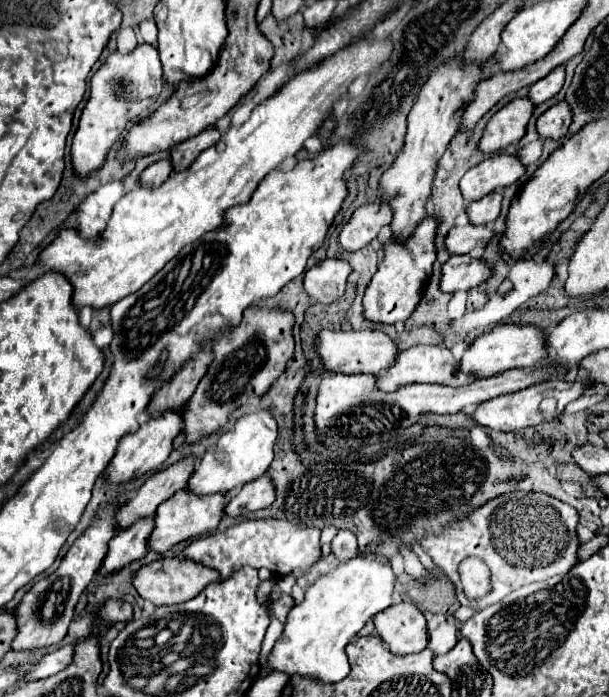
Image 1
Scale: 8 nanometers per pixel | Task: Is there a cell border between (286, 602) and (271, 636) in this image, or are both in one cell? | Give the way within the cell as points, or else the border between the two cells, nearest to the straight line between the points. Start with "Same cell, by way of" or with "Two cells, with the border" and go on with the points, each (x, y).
Two cells, with the border (271, 596), (273, 599), (272, 615), (275, 616), (275, 618), (277, 618), (279, 622), (284, 623)

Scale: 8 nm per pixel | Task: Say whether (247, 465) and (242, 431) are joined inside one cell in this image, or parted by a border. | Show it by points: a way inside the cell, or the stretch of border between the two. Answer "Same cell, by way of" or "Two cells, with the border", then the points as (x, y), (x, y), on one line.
Same cell, by way of (241, 448)

